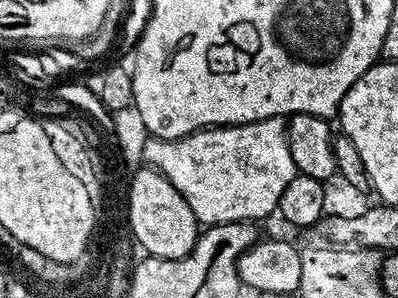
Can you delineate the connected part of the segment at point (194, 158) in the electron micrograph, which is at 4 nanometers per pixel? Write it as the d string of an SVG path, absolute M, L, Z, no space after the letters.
M280 117L250 121L247 125L200 129L177 141L149 136L144 145L142 160L149 168L166 176L168 183L172 183L172 187L176 187L176 191L184 195L198 222L206 227L224 221L257 222L258 217L266 217L270 212L273 214L277 210L280 195L284 195L284 187L292 183L296 172L292 155L288 151L286 121Z

